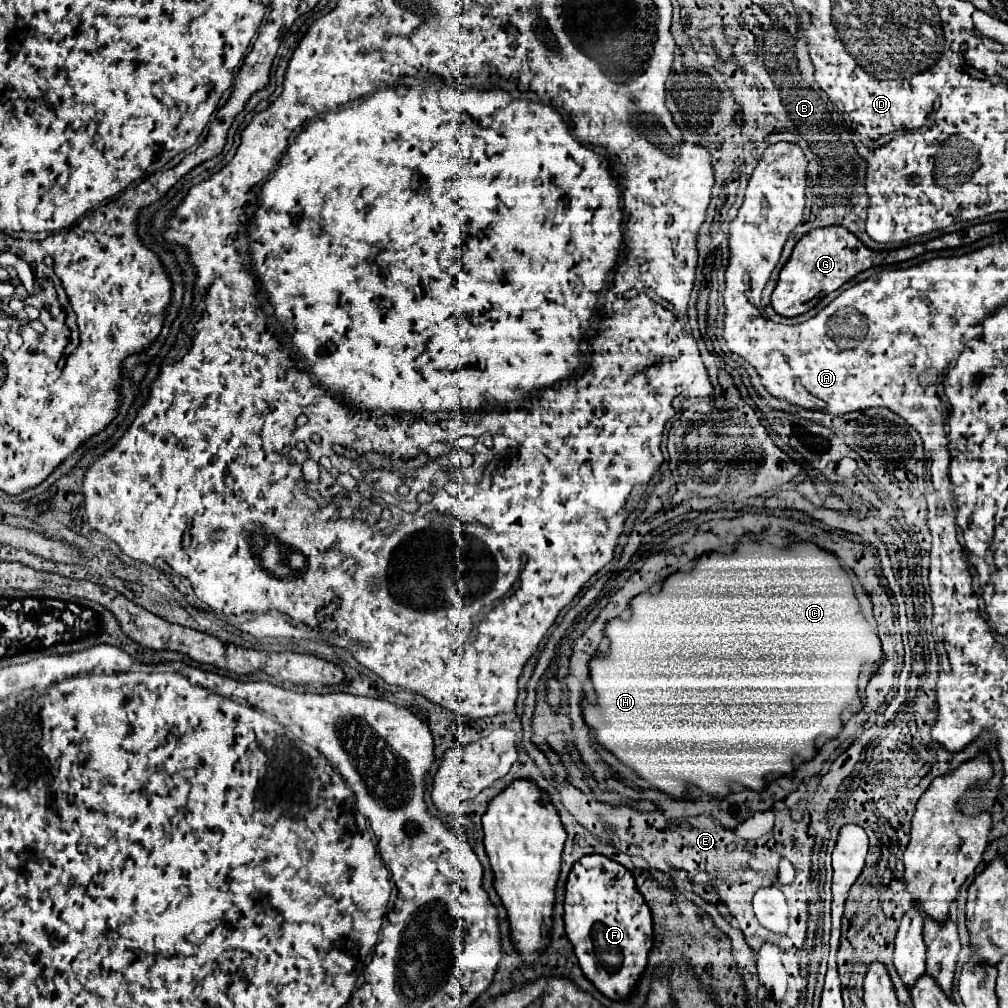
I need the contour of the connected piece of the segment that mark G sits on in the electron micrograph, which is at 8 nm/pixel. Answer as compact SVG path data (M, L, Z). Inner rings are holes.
M840 225L814 229L796 243L788 263L780 271L778 285L772 293L772 307L776 309L776 313L780 313L784 317L802 315L802 313L810 311L812 307L816 307L818 299L836 291L846 281L850 281L858 273L866 271L868 267L880 265L880 263L900 263L900 261L906 261L920 253L924 253L922 245L910 245L910 247L902 247L902 249L894 249L894 251L872 251L872 249L864 247L856 235L848 233L848 229L844 229Z

